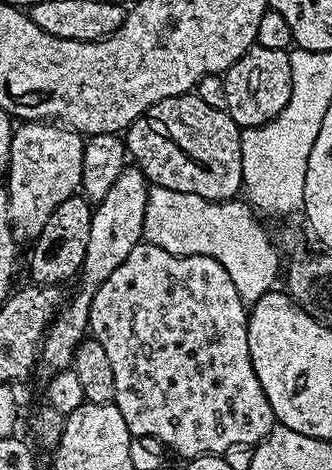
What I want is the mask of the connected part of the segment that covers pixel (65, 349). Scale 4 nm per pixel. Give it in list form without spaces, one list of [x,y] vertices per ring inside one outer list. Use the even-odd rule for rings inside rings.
[[[127,166],[118,174],[114,186],[106,190],[106,198],[102,198],[93,207],[90,222],[90,242],[86,242],[86,258],[78,273],[80,285],[72,297],[61,303],[52,325],[44,333],[44,343],[40,345],[39,363],[48,367],[49,373],[65,371],[71,365],[76,347],[86,339],[89,331],[88,315],[92,299],[97,290],[126,262],[126,254],[134,250],[134,246],[144,240],[144,219],[146,218],[146,198],[149,182],[136,166]]]

